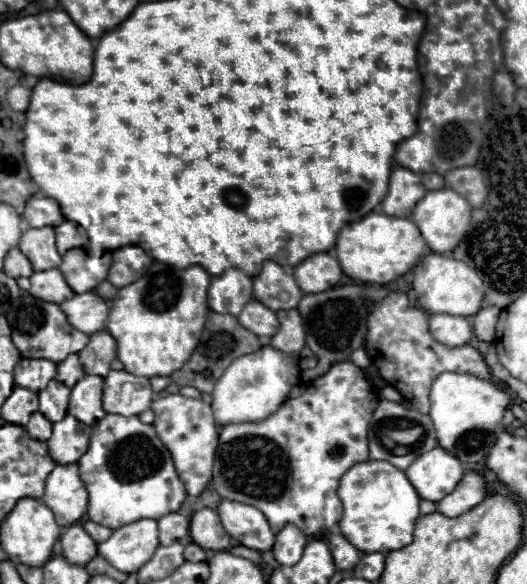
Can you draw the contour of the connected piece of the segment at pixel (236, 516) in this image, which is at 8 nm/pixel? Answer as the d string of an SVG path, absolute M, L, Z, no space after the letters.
M220 499L216 513L222 519L224 529L244 547L256 551L270 551L276 535L272 533L266 517L252 505Z

